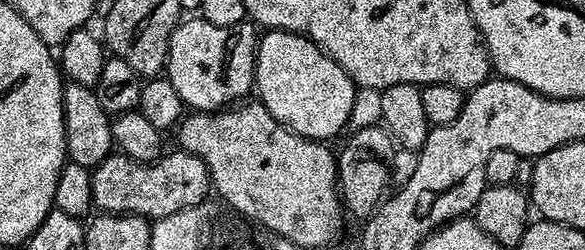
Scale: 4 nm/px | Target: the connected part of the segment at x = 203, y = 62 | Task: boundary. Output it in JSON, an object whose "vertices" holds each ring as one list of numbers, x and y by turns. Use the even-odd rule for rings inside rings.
{"vertices":[[200,18,182,19,171,34,167,78,186,106,199,112,216,112,254,91,259,36,253,31,254,25,249,22,224,28]]}

